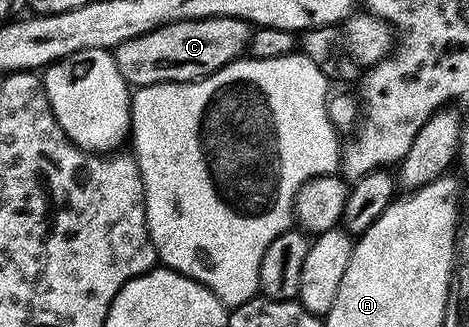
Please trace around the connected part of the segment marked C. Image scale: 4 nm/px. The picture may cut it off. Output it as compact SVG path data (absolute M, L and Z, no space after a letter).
M206 17L157 27L137 39L125 39L115 53L117 71L132 86L169 81L199 81L248 52L253 29L239 17Z

